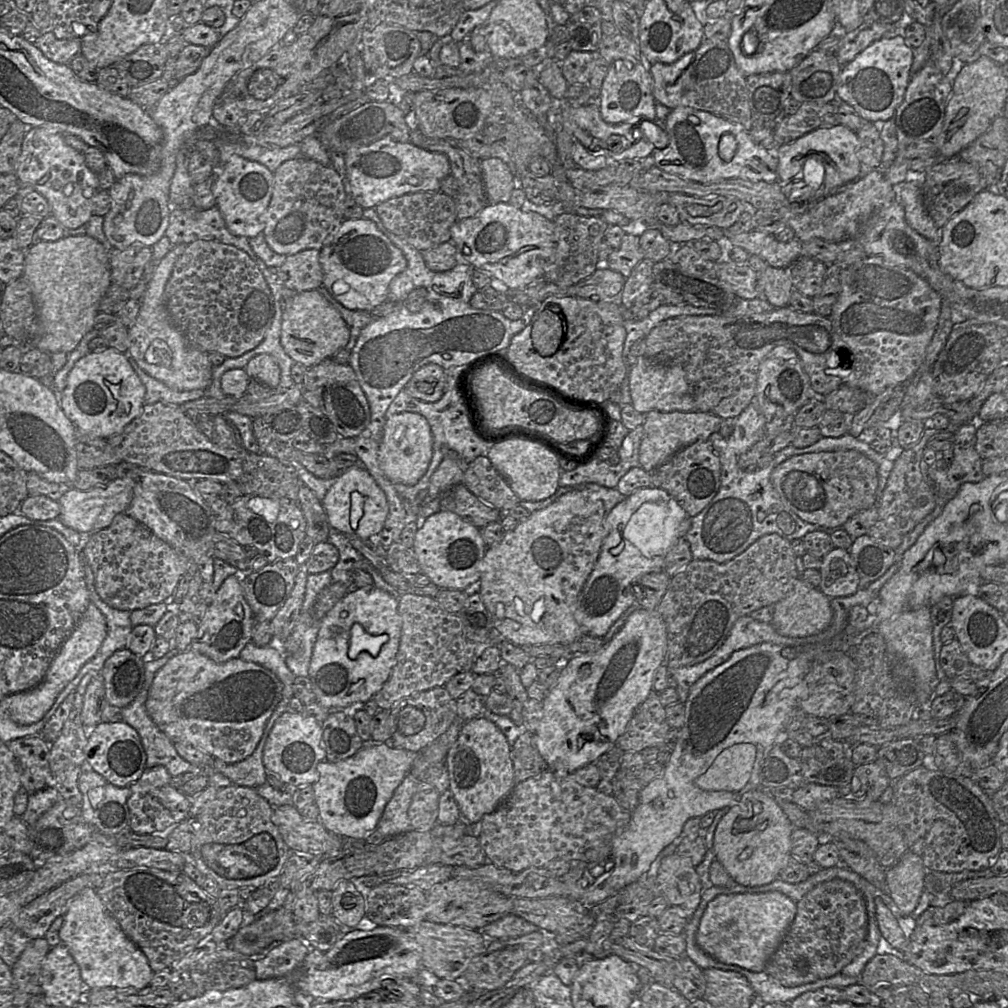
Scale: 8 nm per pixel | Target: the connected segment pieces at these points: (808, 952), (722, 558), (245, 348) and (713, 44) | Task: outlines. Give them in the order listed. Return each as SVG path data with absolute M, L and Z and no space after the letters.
M834 878L819 883L797 903L795 918L765 970L787 987L832 977L861 954L867 925L866 902L851 882Z
M754 397L753 401L735 418L731 436L726 438L719 432L710 435L708 440L720 459L721 485L710 503L699 514L691 518L691 527L685 539L689 542L693 559L726 563L743 553L766 534L775 533L791 542L795 539L802 539L809 532L823 530L818 525L801 520L782 502L772 485L771 474L779 464L792 456L812 452L847 450L847 448L861 446L865 440L846 433L841 437L822 437L813 445L805 448L796 448L790 444L775 454L768 466L754 471L744 471L738 465L739 457L764 437L767 422L768 418L761 413Z
M196 240L186 246L183 254L176 261L170 278L165 285L164 302L170 321L183 334L191 347L207 353L218 352L227 358L239 357L257 347L264 339L274 315L274 300L271 290L255 262L244 251L216 240Z
M704 39L697 49L685 53L673 63L652 63L649 67L652 78L652 94L657 103L670 109L688 106L710 112L729 121L740 123L752 130L752 113L749 103L747 77L735 63L727 41Z

